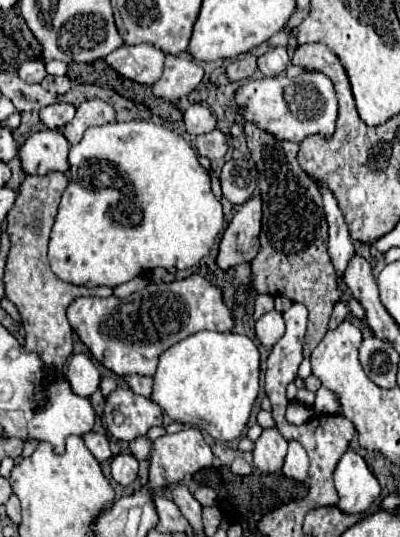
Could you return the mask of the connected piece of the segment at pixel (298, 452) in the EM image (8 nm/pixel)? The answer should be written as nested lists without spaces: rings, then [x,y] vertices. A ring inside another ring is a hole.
[[[290,441],[290,449],[282,467],[282,473],[294,481],[304,481],[308,477],[308,455],[298,441]]]

